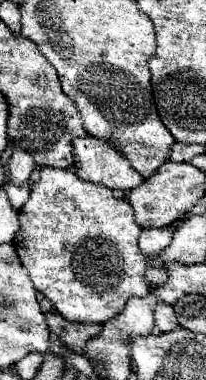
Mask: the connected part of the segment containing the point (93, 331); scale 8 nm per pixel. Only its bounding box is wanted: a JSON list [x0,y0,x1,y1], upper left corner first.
[46,312,102,354]

